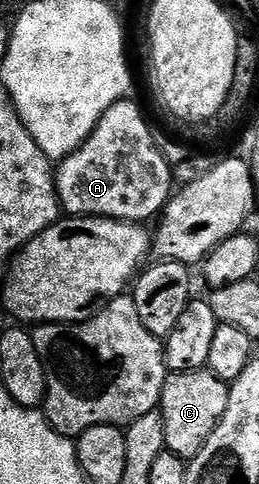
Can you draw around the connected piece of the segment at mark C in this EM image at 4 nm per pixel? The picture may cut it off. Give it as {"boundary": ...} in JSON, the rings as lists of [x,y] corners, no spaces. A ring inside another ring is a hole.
{"boundary":[[[205,371],[179,372],[171,375],[164,386],[164,394],[160,405],[160,417],[166,427],[165,447],[174,456],[179,456],[184,462],[190,461],[190,454],[196,454],[200,450],[200,442],[204,442],[204,436],[208,430],[212,430],[212,424],[220,414],[228,410],[228,398],[230,384],[219,380],[217,376]]]}

